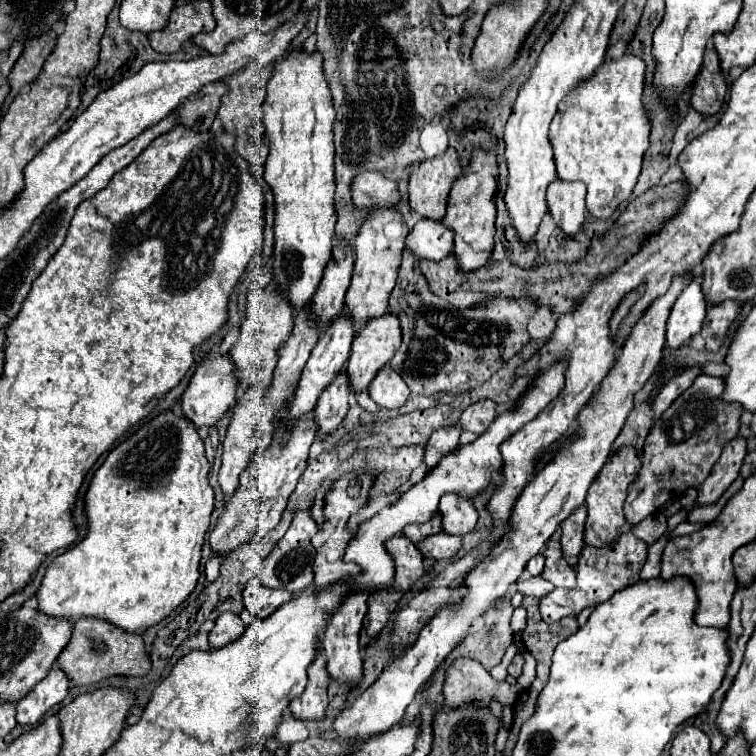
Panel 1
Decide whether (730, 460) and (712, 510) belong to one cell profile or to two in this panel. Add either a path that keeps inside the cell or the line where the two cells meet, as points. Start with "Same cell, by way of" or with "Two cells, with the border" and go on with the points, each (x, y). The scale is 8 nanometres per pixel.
Two cells, with the border (695, 505), (714, 504), (714, 502), (717, 502), (739, 475)

